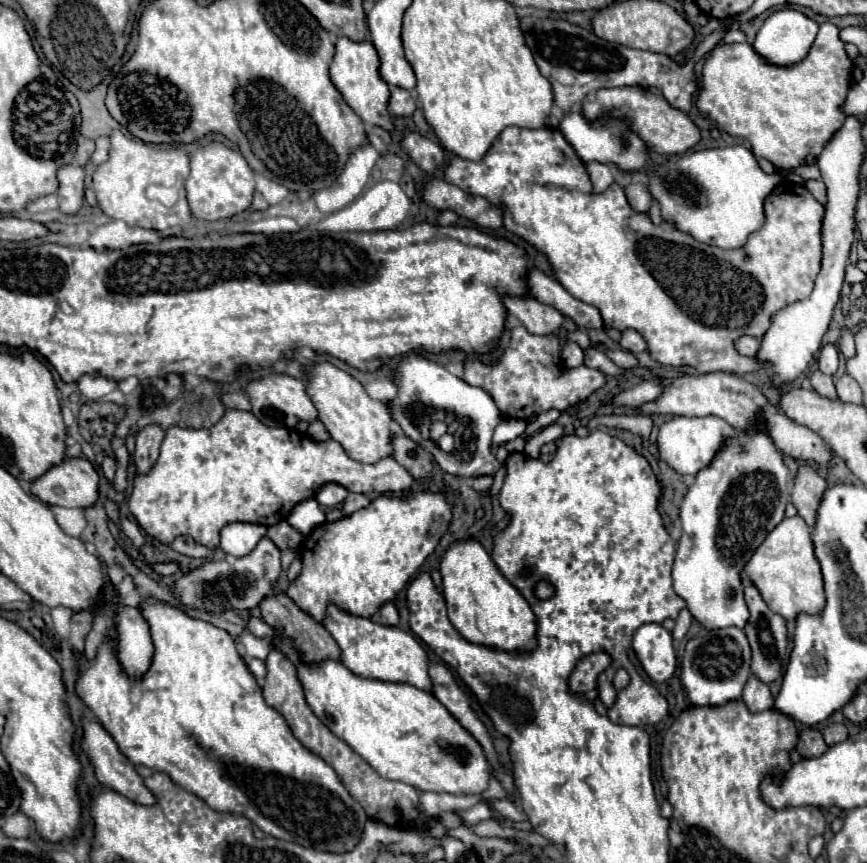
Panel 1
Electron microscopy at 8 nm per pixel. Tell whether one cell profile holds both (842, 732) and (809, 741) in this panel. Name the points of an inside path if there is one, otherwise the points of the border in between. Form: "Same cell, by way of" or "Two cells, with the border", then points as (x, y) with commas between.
Two cells, with the border (820, 728), (824, 741), (829, 746)

